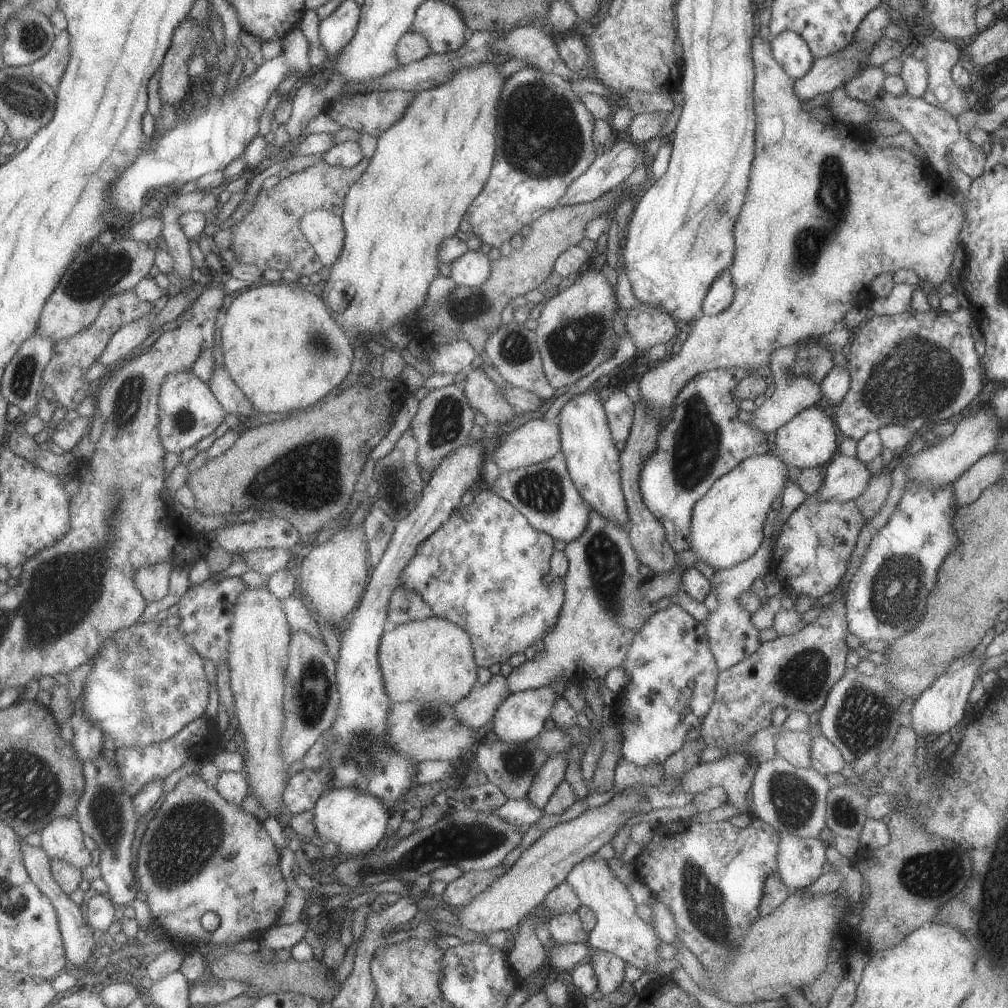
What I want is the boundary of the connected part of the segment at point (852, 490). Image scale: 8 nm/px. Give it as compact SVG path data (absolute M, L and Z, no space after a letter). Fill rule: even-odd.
M836 452L827 466L825 483L816 494L825 501L856 500L866 492L872 477L858 457Z

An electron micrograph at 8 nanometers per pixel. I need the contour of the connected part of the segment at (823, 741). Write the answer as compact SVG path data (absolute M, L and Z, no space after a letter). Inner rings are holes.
M814 729L813 733L812 767L822 775L827 775L831 772L840 773L846 764L842 753L821 732Z

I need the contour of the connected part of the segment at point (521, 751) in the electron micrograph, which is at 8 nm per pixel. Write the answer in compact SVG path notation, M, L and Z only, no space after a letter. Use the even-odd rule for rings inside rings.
M487 736L477 745L477 761L489 780L496 784L509 799L528 799L540 771L554 756L540 744L540 738L523 743L509 743L500 738Z

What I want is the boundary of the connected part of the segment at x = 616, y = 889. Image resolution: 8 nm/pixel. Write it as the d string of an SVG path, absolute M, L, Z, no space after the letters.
M590 855L581 860L570 873L569 881L578 891L581 904L596 913L596 926L589 932L588 943L596 950L608 951L627 962L652 974L661 959L658 946L662 943L654 926L641 919L637 913L637 905L631 900L631 894L608 865L604 857Z

